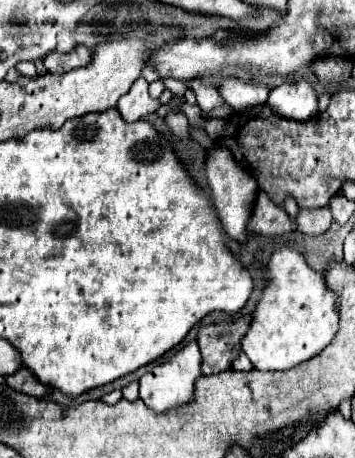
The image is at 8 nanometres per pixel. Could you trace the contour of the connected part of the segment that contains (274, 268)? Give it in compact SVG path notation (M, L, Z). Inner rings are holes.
M292 247L276 249L270 261L266 263L266 287L252 313L252 323L242 337L242 351L252 361L254 369L260 369L260 371L292 369L298 363L308 361L310 357L318 355L332 341L336 331L338 331L338 297L336 293L330 293L330 289L326 289L322 273L312 271L306 265L304 257Z

